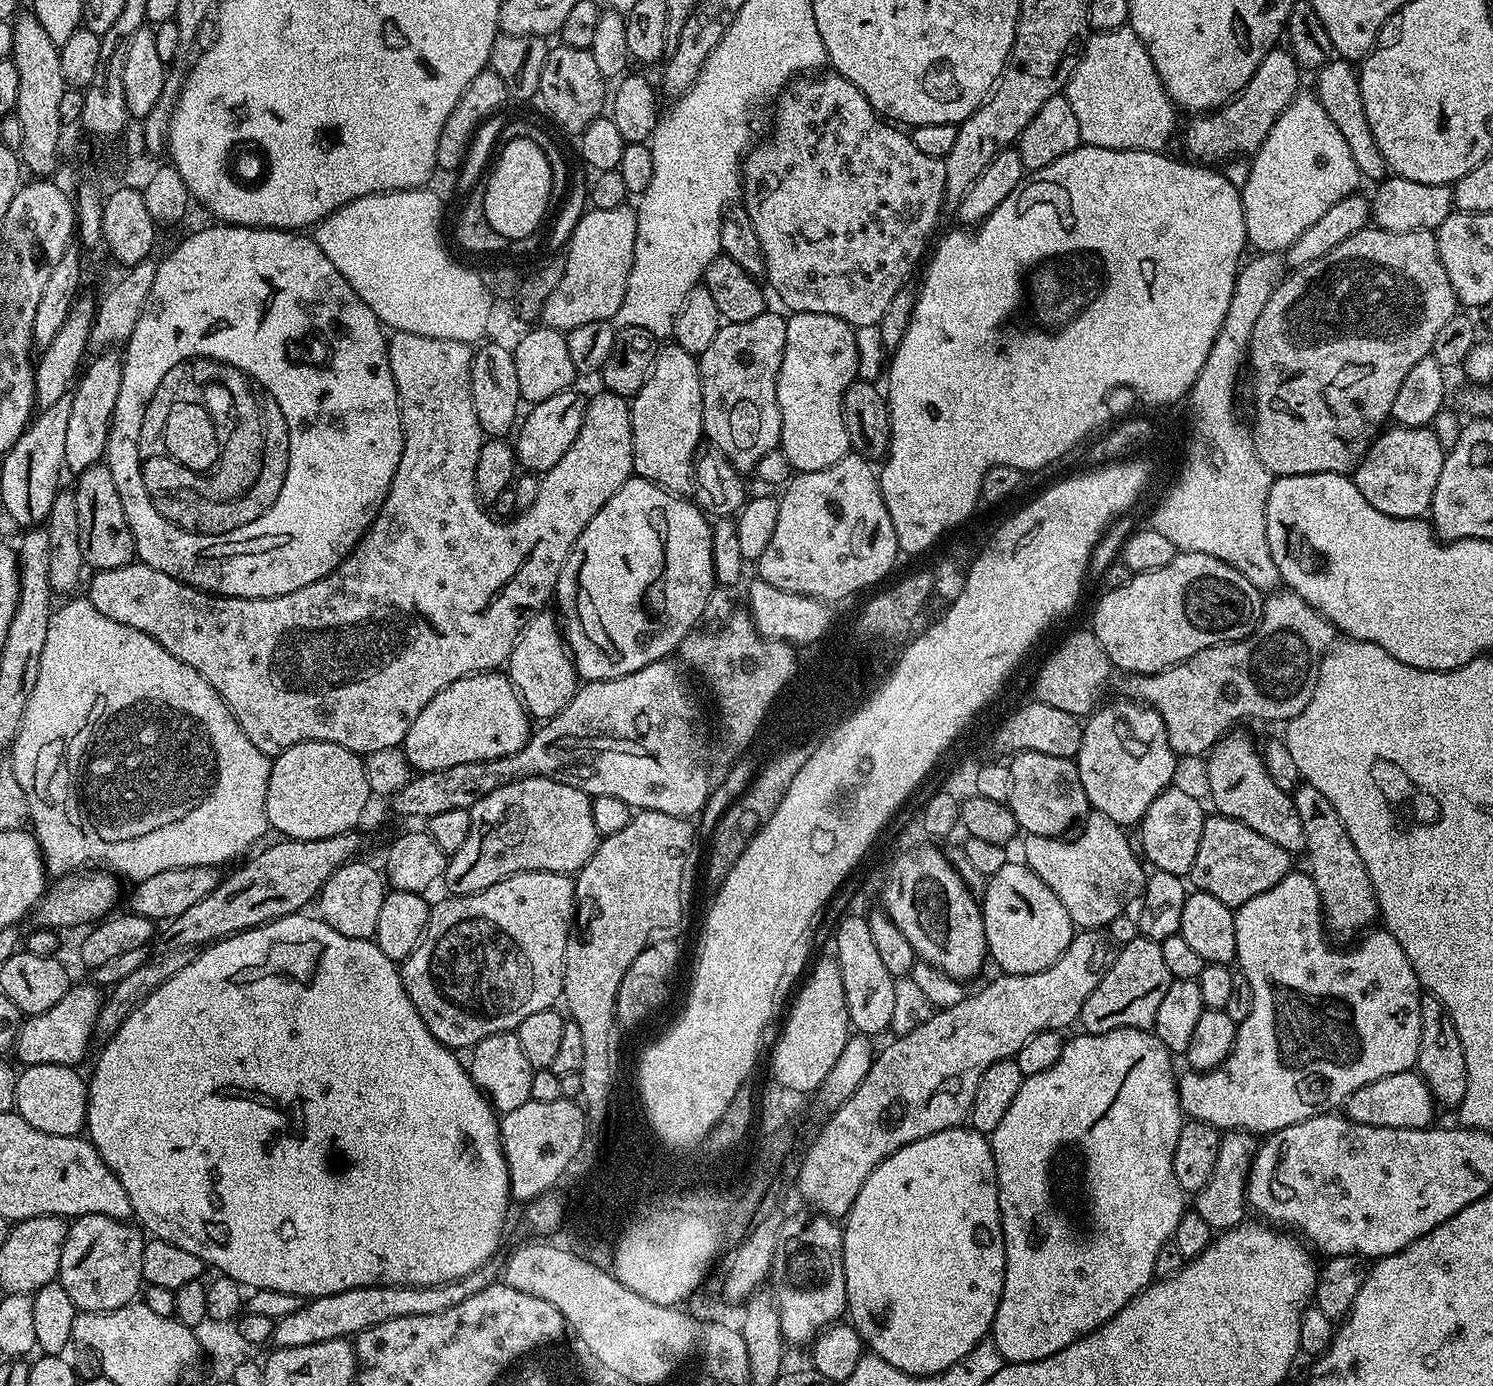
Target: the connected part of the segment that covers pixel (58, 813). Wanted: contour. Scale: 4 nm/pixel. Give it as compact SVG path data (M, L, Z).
M76 598L65 599L61 603L65 604L61 608L59 605L50 618L46 646L42 646L42 666L38 666L38 682L34 682L30 702L26 702L26 714L22 714L22 726L10 749L14 778L18 778L22 794L26 794L30 831L38 842L40 853L44 855L47 875L61 878L69 872L107 870L125 881L139 882L162 870L178 870L186 866L214 868L224 866L227 860L235 856L243 857L251 844L261 843L259 840L263 838L264 831L270 828L266 818L266 786L270 782L272 760L258 750L250 738L246 738L226 702L222 702L214 686L210 686L210 682L206 682L198 670L174 658L174 654L154 642L150 634L142 634L142 630L134 630L134 626L122 626L122 622L106 618L106 614L94 610L87 598L72 599Z

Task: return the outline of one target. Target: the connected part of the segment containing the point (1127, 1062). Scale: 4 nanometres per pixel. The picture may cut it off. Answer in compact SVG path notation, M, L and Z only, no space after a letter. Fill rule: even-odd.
M1119 1028L1103 1034L1079 1035L1065 1043L1062 1058L1058 1058L1050 1070L1025 1076L1014 1102L1010 1102L1010 1110L1006 1110L1002 1122L998 1122L990 1134L1006 1254L1002 1298L994 1314L990 1339L996 1343L998 1350L1002 1350L1002 1358L1009 1364L1050 1358L1050 1354L1058 1354L1058 1350L1090 1335L1095 1328L1101 1328L1107 1320L1115 1318L1122 1306L1153 1283L1158 1250L1175 1237L1178 1222L1186 1210L1186 1193L1181 1190L1174 1174L1174 1150L1178 1146L1180 1128L1186 1120L1180 1106L1178 1072L1172 1069L1173 1053L1155 1034L1143 1028Z

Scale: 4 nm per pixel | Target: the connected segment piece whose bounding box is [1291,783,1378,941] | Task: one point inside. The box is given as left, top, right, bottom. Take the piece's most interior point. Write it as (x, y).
(1347, 897)

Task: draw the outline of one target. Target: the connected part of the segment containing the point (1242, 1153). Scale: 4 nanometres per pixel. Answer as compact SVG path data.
M1228 1130L1221 1135L1218 1146L1218 1158L1214 1161L1214 1170L1210 1174L1208 1184L1205 1188L1195 1193L1194 1210L1202 1214L1203 1220L1213 1230L1227 1230L1237 1228L1239 1224L1245 1223L1246 1197L1248 1194L1248 1175L1252 1169L1252 1163L1256 1157L1258 1147L1253 1133L1243 1130Z

